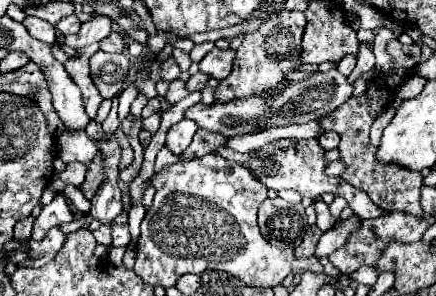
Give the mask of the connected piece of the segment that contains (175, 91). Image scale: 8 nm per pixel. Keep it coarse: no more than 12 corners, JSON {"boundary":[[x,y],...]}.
{"boundary":[[171,81],[167,95],[163,97],[169,105],[175,105],[187,97],[185,81]]}

